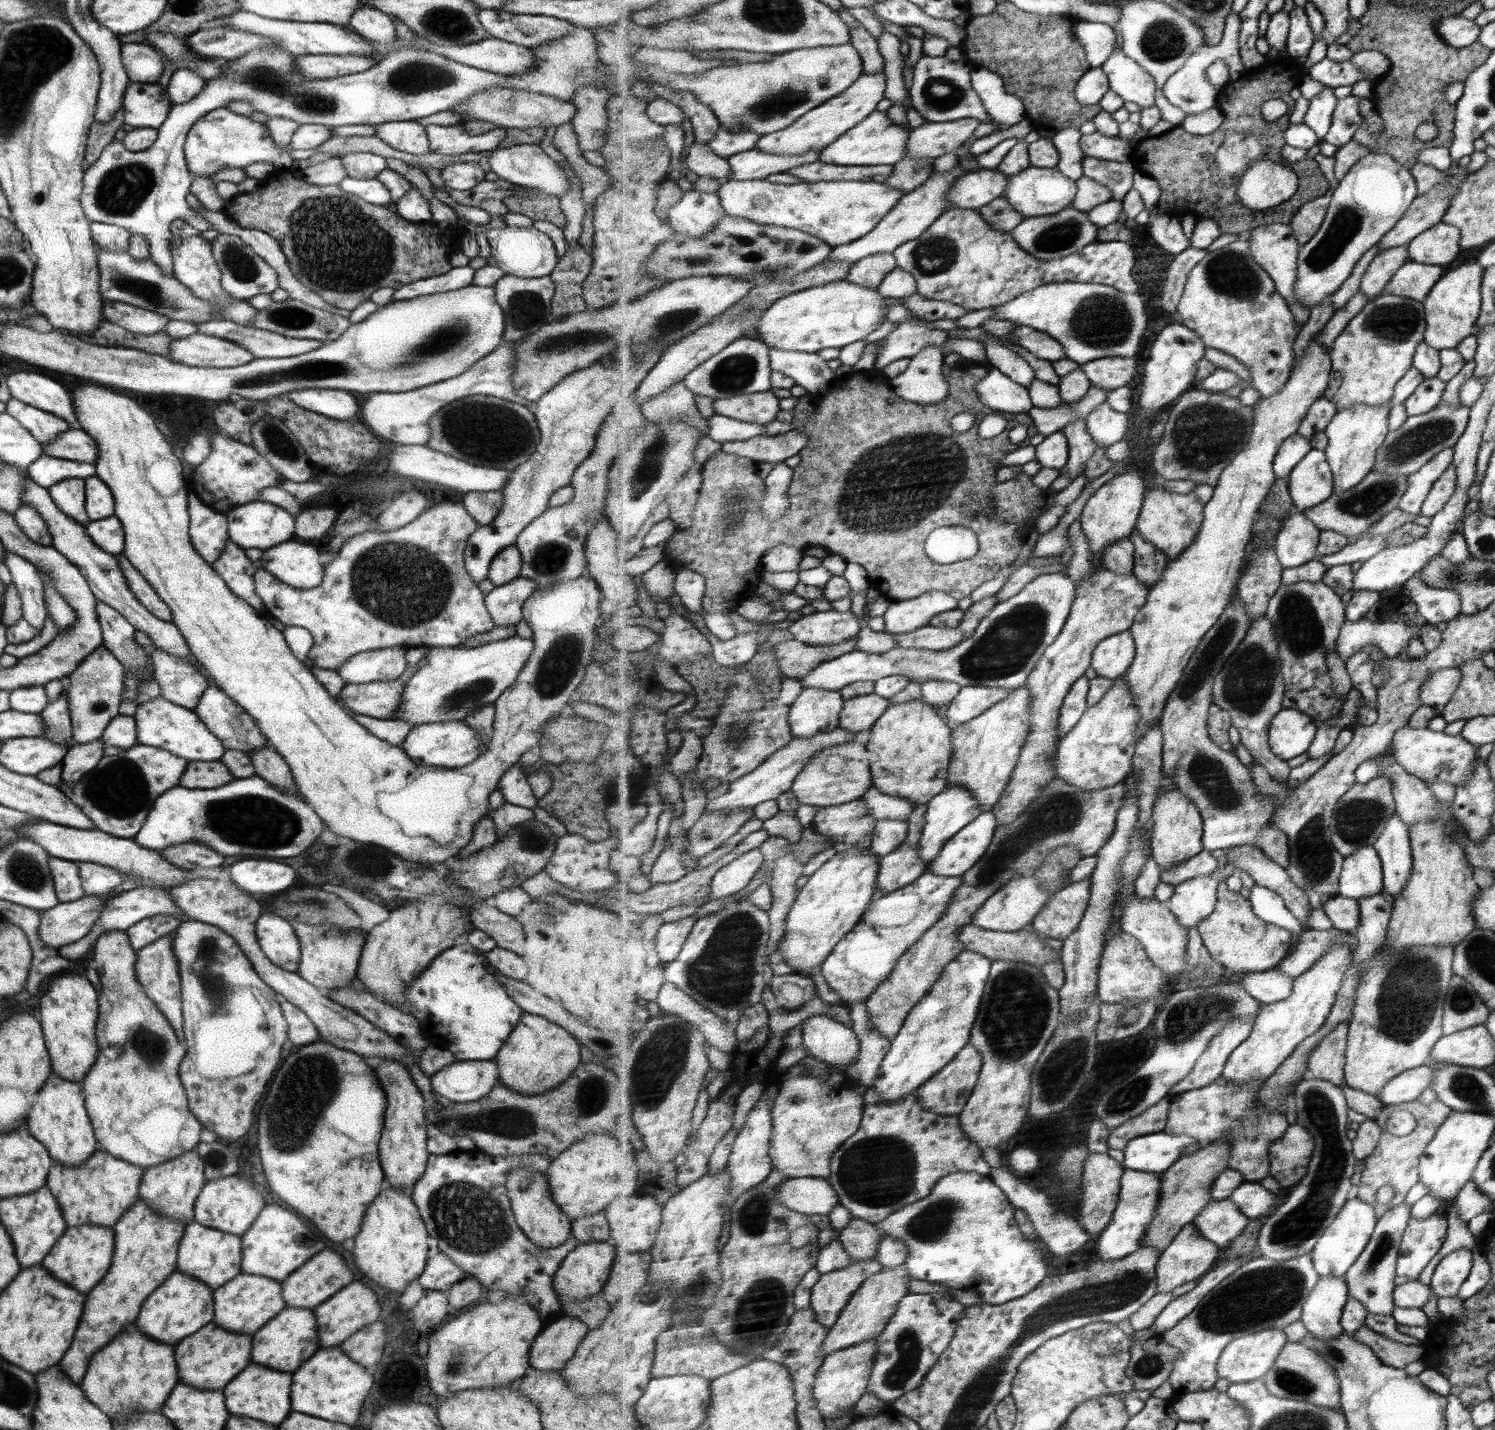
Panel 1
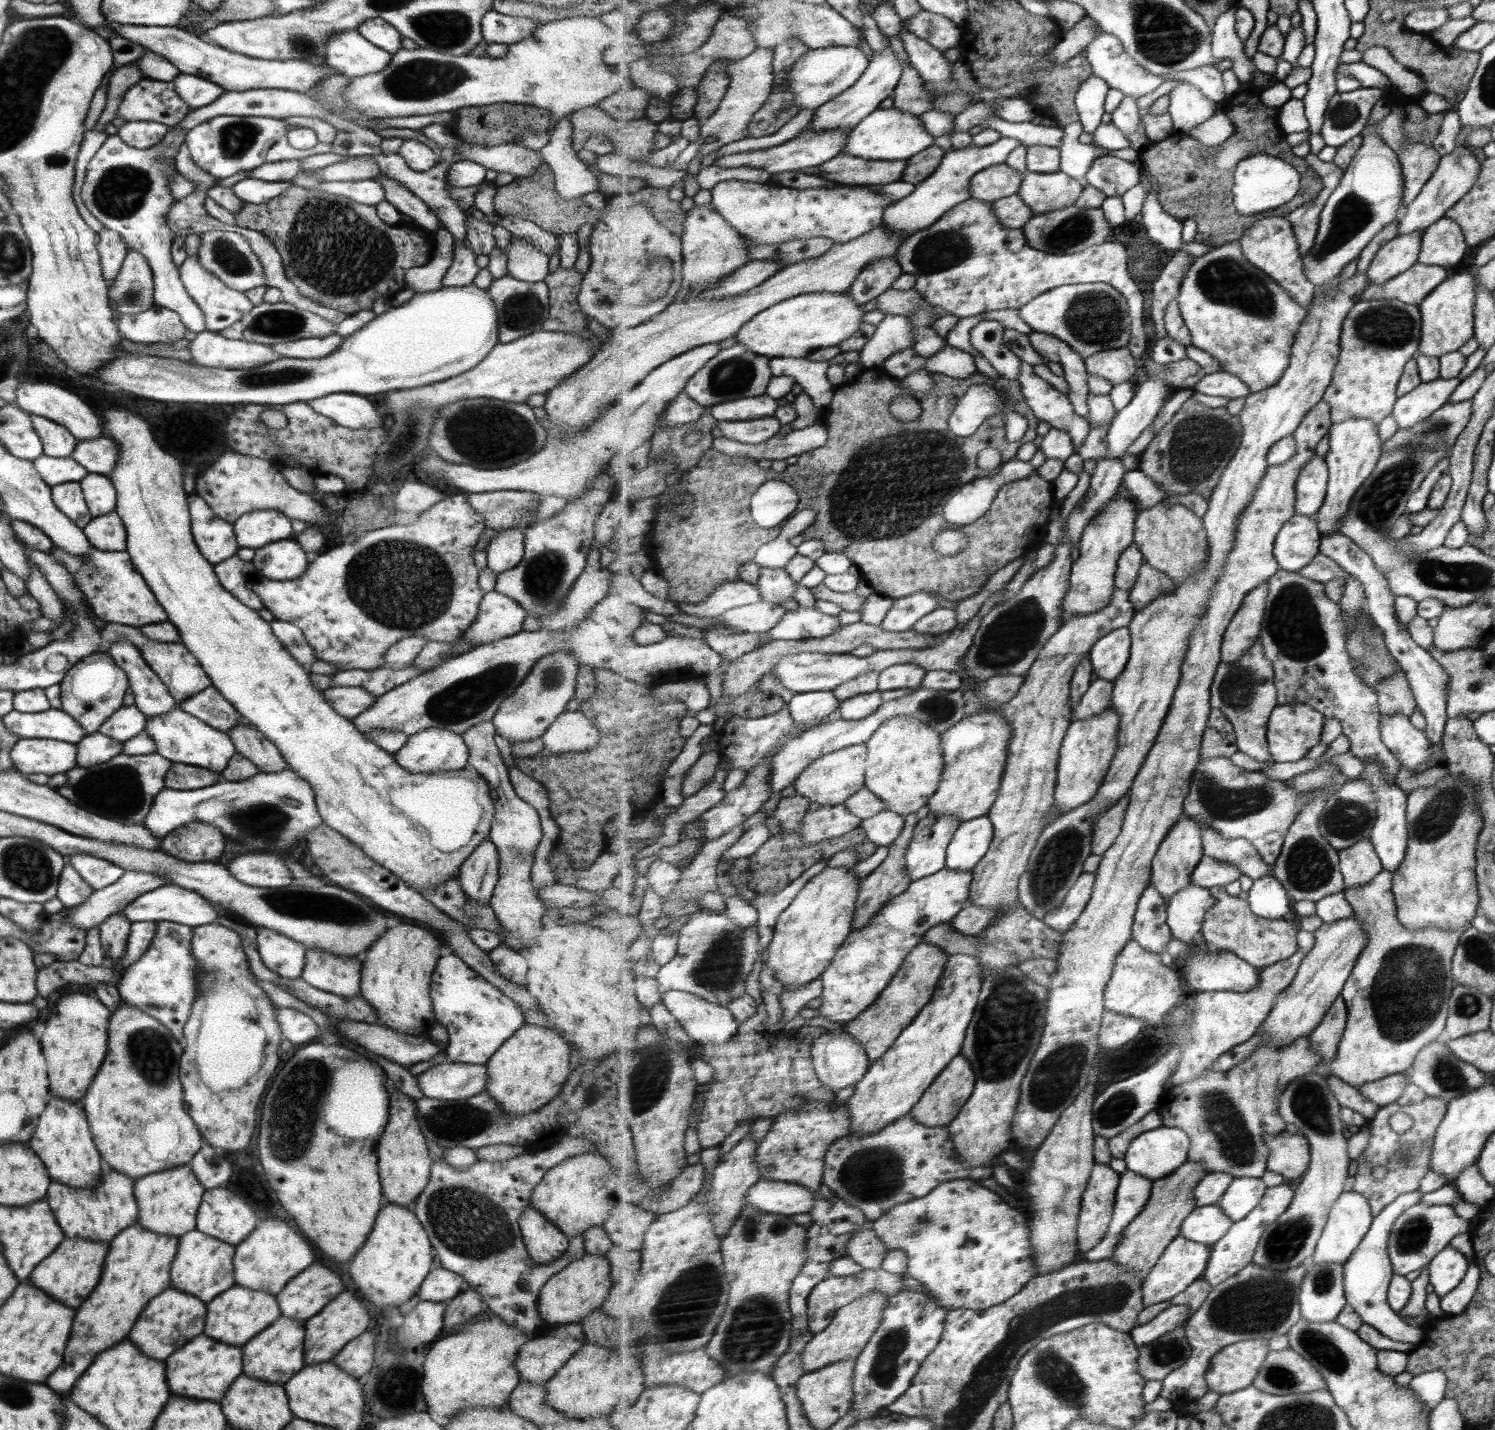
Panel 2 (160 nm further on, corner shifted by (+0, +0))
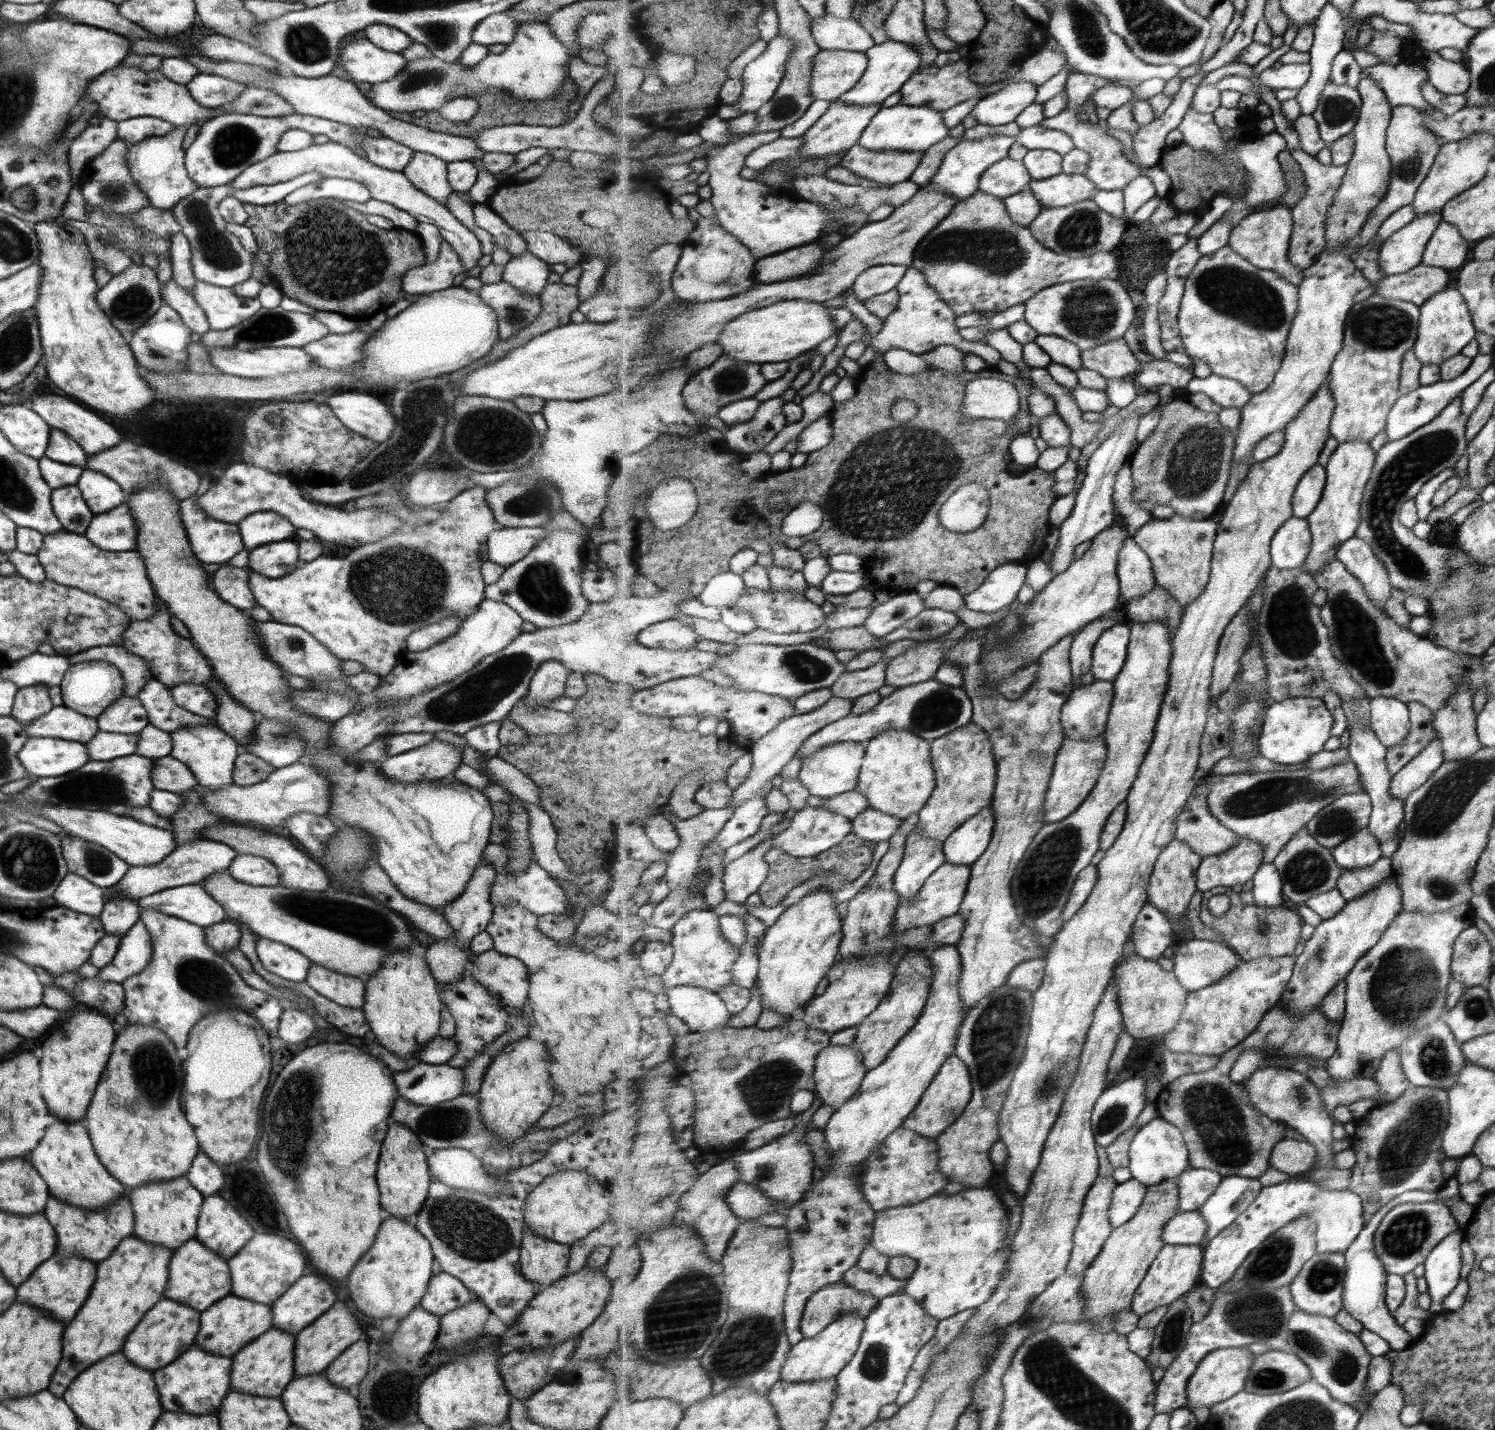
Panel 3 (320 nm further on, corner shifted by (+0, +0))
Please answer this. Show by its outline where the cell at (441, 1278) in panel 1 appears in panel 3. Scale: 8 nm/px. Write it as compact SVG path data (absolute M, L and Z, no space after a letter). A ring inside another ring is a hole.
M439 1273L431 1276L427 1290L421 1297L418 1307L429 1315L441 1317L467 1305L473 1298L470 1290L449 1274Z

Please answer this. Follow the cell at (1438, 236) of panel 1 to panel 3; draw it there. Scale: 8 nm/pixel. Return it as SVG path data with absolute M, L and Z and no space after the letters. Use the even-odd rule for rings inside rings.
M1442 219L1425 246L1420 264L1446 270L1459 268L1467 258L1467 246L1456 226Z

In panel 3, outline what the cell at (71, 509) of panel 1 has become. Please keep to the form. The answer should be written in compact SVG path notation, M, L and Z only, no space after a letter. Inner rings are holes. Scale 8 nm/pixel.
M75 485L62 486L50 492L52 513L63 531L83 535L94 514L87 508Z

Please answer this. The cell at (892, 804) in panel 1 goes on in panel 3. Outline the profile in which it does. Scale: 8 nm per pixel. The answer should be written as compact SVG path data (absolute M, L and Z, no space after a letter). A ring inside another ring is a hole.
M856 790L835 796L835 798L817 798L817 796L811 796L808 800L807 805L809 807L828 808L831 812L836 812L851 820L857 819L861 812L871 808L869 807L869 799Z

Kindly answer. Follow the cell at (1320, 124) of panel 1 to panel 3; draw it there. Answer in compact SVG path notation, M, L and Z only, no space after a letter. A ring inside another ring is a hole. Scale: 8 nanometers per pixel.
M1332 2L1324 6L1324 10L1314 25L1314 43L1309 51L1309 63L1312 66L1312 75L1309 81L1303 86L1301 92L1297 95L1297 102L1301 105L1302 114L1312 115L1317 110L1319 100L1325 88L1331 82L1332 66L1336 54L1345 49L1345 39L1347 30L1345 30L1344 18L1341 10L1339 10Z

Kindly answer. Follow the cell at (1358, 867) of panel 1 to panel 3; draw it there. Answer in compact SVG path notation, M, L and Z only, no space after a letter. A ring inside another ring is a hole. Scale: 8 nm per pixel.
M1368 827L1332 851L1339 866L1349 870L1373 866L1382 857L1380 842Z

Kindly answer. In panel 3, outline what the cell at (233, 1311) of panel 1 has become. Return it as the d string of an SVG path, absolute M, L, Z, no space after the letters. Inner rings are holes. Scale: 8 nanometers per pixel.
M230 1294L224 1296L199 1316L199 1332L195 1338L195 1346L215 1356L233 1356L272 1326L271 1313L269 1305L261 1305Z

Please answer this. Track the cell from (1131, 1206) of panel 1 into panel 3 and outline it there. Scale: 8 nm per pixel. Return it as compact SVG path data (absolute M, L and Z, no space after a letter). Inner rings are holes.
M1135 1177L1115 1187L1109 1211L1110 1221L1115 1229L1127 1224L1139 1212L1147 1191L1148 1186Z

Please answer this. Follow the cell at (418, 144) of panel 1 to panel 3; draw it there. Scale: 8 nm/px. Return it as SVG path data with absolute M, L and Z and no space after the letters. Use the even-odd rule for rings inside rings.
M413 151L412 160L402 173L417 190L440 205L446 205L446 198L452 193L446 179L446 162L431 154Z

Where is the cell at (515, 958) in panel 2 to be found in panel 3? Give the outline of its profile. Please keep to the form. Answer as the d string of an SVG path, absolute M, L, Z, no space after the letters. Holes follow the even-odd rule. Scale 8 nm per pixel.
M493 949L487 950L472 958L472 967L467 973L500 1004L517 1009L525 1006L528 972L517 958L505 956Z

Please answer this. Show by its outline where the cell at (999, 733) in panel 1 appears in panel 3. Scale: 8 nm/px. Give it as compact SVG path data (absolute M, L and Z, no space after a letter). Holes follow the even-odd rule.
M970 722L967 726L932 741L932 758L933 769L936 771L937 789L919 813L917 829L921 829L925 837L937 839L944 844L949 836L957 831L957 828L987 809L987 806L992 806L998 778L997 759L995 759L993 743L989 735L975 722Z

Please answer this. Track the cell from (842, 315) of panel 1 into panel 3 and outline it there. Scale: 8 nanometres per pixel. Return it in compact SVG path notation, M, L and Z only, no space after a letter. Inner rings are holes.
M783 301L743 314L725 326L718 344L725 349L727 357L745 363L793 361L840 333L831 310L820 303L822 302Z

